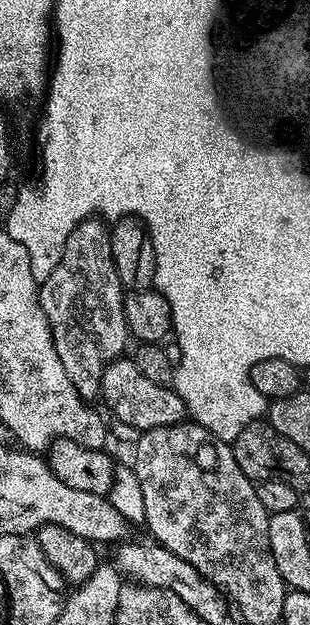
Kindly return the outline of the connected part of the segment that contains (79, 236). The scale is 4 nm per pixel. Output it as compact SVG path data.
M89 219L82 222L81 225L77 225L74 232L69 237L66 237L66 247L62 251L60 256L60 262L58 267L54 267L54 271L50 271L50 275L40 285L40 306L42 311L46 315L46 319L50 323L52 328L52 338L54 339L54 347L58 351L58 359L62 359L62 367L66 367L66 375L70 375L70 379L74 383L74 387L78 391L78 395L83 397L85 401L92 403L95 402L95 397L101 396L100 392L100 380L104 374L105 367L111 363L111 361L119 361L125 356L124 348L127 347L128 341L130 342L130 334L127 325L127 319L124 317L124 297L126 290L121 285L118 279L118 271L114 267L114 259L112 258L112 239L110 236L110 229L103 220Z

